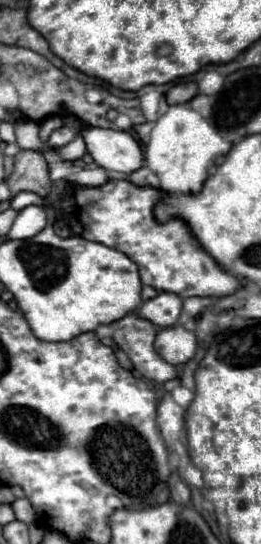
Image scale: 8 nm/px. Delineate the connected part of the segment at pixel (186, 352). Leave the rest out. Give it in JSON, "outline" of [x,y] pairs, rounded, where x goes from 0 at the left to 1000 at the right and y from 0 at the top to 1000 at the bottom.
{"outline":[[[690,596],[644,599],[644,603],[605,607],[598,625],[590,625],[590,640],[605,643],[605,651],[636,665],[682,673],[682,669],[705,669],[705,665],[743,658],[751,614],[736,607],[690,599]]]}

